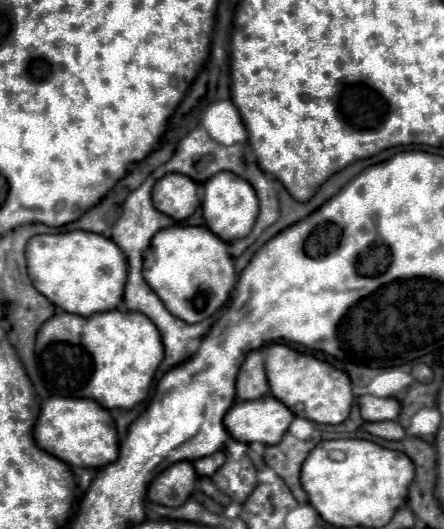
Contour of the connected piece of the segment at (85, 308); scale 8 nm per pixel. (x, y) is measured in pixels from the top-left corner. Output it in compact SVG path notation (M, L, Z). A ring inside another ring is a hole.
M83 230L33 236L27 244L27 268L33 286L51 304L79 316L115 310L127 280L127 262L119 246L101 234Z

